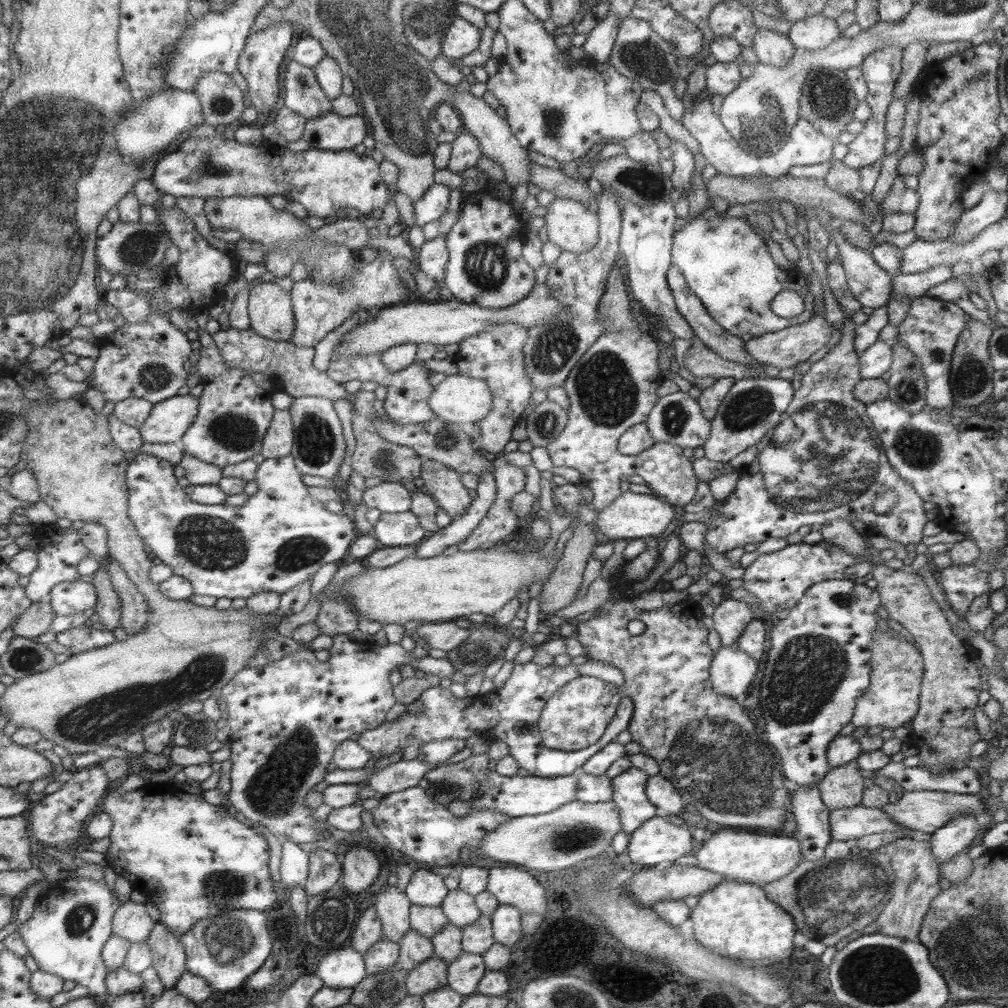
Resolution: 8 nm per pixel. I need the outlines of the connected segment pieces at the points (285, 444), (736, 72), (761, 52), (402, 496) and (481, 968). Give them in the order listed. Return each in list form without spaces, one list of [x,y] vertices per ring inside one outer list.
[[[274,410],[273,417],[261,440],[263,458],[281,458],[290,454],[294,430],[288,410]]]
[[[734,61],[729,63],[715,62],[715,64],[706,68],[706,94],[721,94],[725,96],[742,81],[743,77],[744,70],[738,68]]]
[[[759,27],[753,35],[751,45],[758,63],[774,68],[784,68],[795,51],[791,41],[785,35]]]
[[[381,482],[370,488],[364,488],[361,500],[367,507],[377,508],[389,514],[410,510],[411,497],[397,482]]]
[[[462,951],[453,962],[449,962],[446,972],[447,986],[461,996],[476,992],[477,982],[487,970],[480,954]]]

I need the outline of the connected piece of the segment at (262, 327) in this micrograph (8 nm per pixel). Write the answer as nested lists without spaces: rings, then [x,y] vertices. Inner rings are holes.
[[[254,282],[249,290],[250,330],[262,338],[287,341],[294,332],[289,292],[271,282]]]

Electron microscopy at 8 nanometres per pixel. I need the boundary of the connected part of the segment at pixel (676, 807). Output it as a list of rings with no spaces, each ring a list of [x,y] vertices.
[[[659,773],[648,778],[645,796],[652,806],[663,809],[668,815],[678,814],[685,805],[678,790]]]

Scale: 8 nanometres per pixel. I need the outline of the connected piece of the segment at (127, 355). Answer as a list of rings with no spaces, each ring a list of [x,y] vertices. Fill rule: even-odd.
[[[152,312],[143,322],[134,324],[125,322],[121,328],[116,328],[111,335],[103,337],[97,342],[98,356],[91,371],[90,388],[99,391],[105,402],[115,404],[125,398],[139,398],[153,405],[176,396],[177,390],[185,385],[185,378],[191,370],[184,370],[183,362],[192,360],[191,342],[181,330],[177,330],[173,324],[169,323],[168,316],[164,316],[164,314]]]

